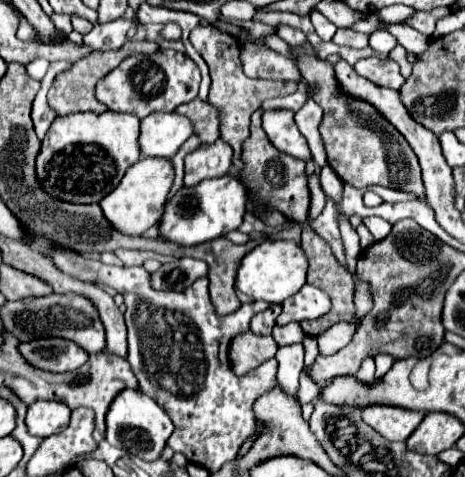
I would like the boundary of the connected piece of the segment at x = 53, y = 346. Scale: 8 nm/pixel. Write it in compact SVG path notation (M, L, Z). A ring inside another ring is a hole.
M46 337L22 343L20 353L34 367L42 367L44 371L52 373L74 371L88 361L88 353L82 351L80 345L60 337Z

